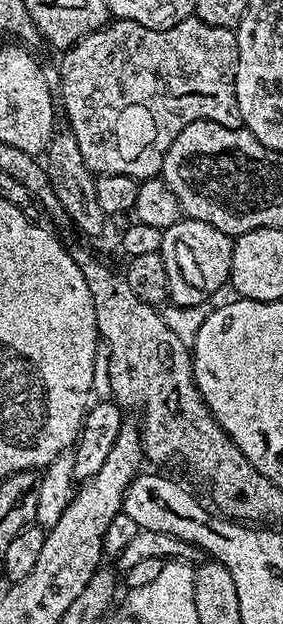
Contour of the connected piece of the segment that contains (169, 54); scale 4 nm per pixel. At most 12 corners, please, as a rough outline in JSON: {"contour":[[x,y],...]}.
{"contour":[[115,19],[62,52],[96,176],[140,181],[193,121],[243,126],[235,31]]}

